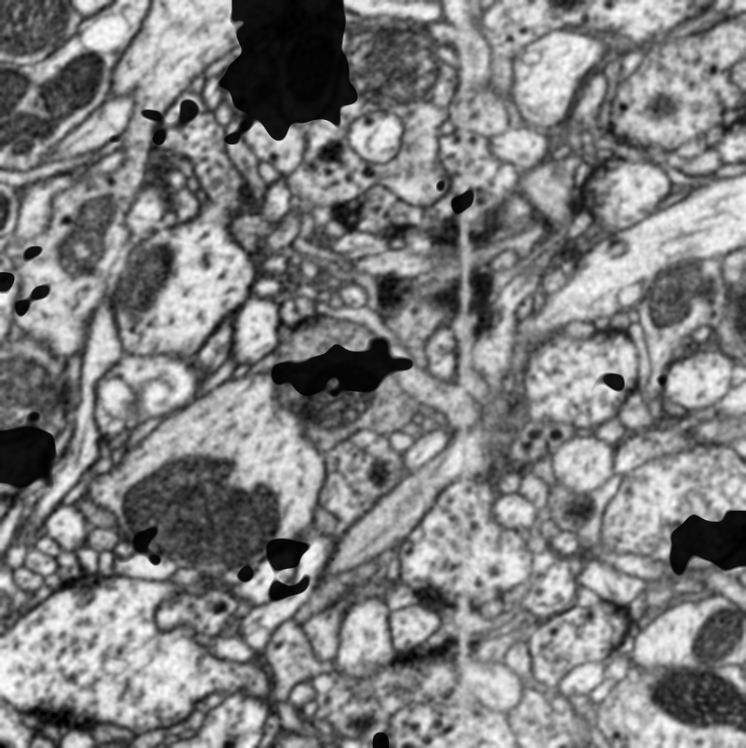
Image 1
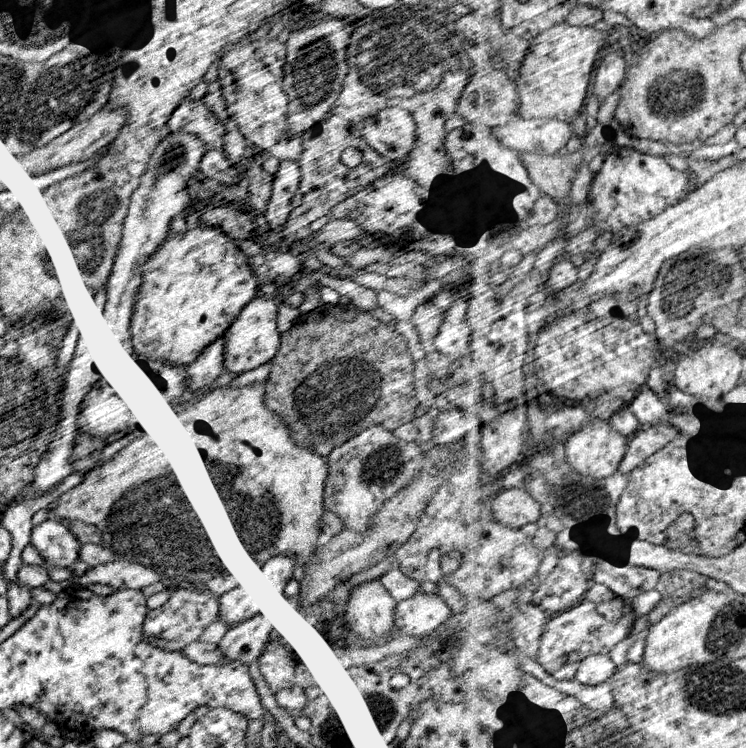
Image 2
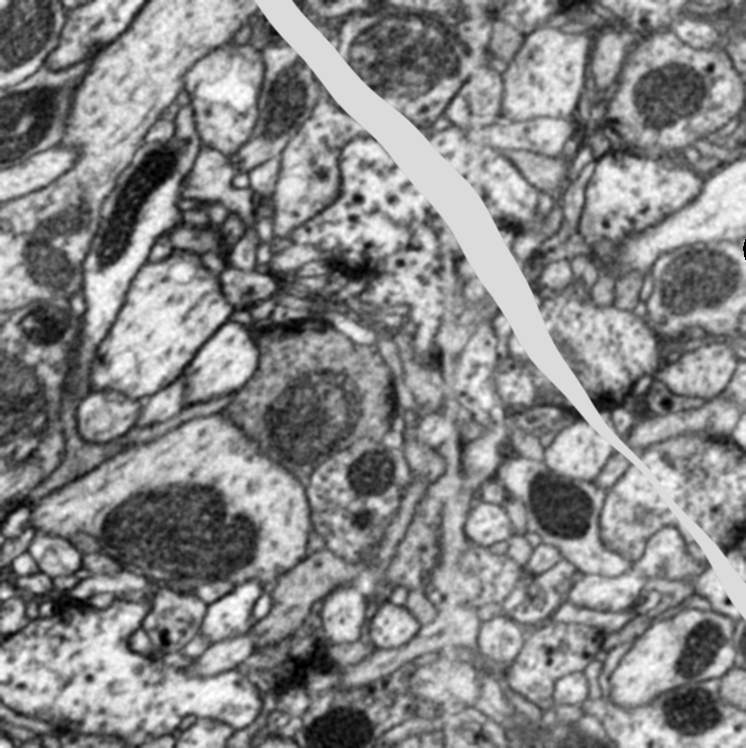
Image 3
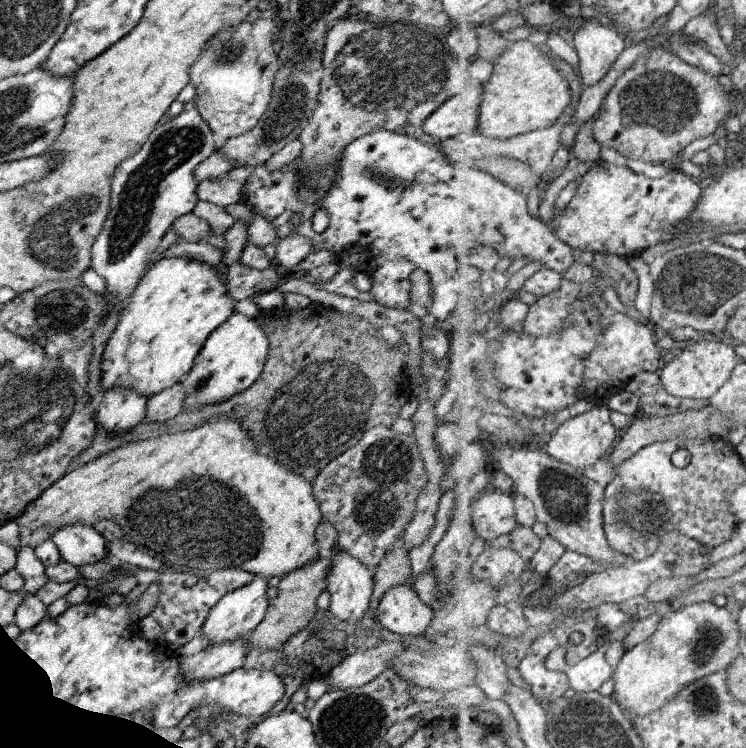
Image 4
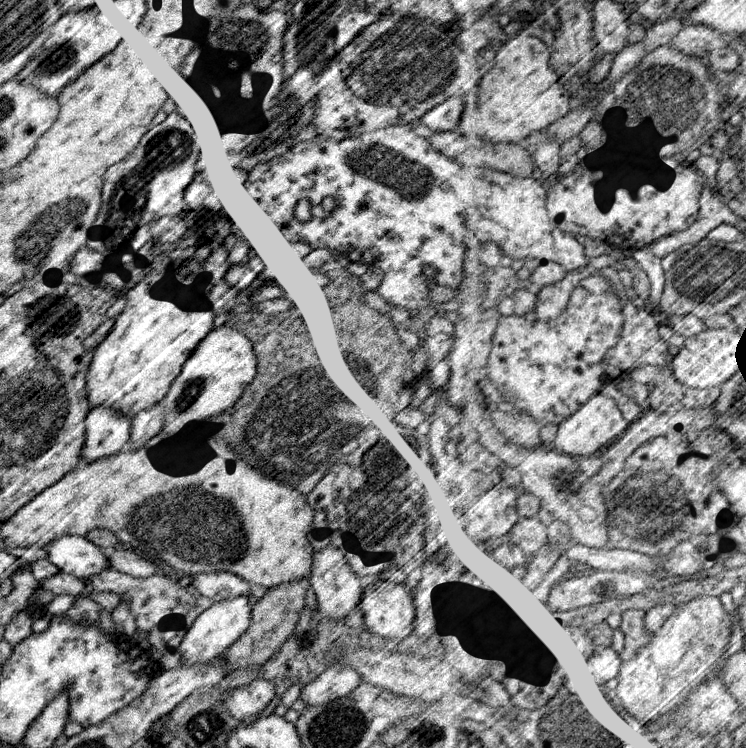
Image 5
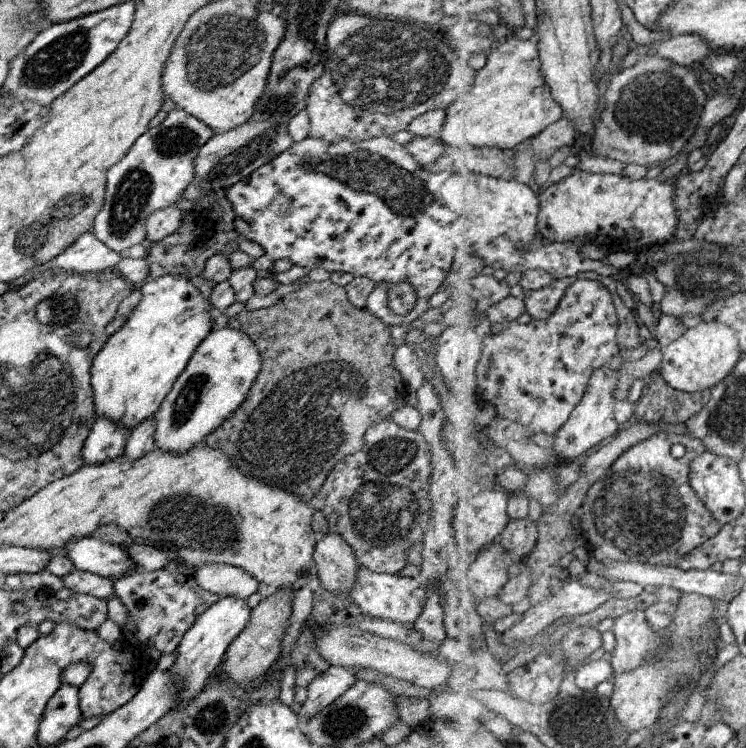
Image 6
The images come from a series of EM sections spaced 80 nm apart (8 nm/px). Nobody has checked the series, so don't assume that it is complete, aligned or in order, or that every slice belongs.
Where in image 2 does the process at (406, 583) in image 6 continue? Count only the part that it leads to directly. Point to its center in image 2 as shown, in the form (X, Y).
(422, 613)

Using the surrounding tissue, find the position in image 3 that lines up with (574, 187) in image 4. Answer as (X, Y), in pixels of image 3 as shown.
(585, 178)

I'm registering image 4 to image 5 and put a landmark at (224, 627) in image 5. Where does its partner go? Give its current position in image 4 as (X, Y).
(232, 621)

